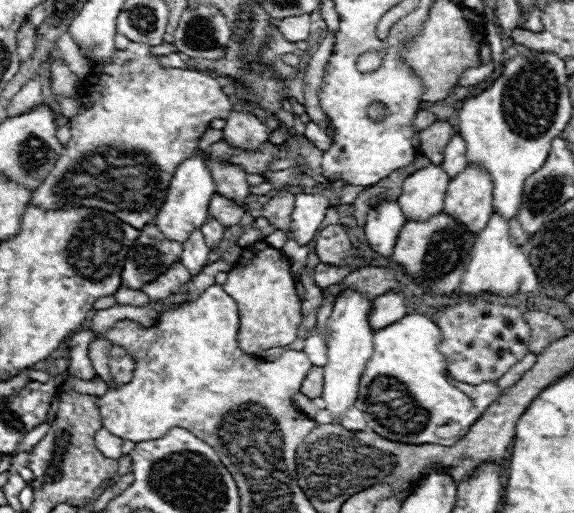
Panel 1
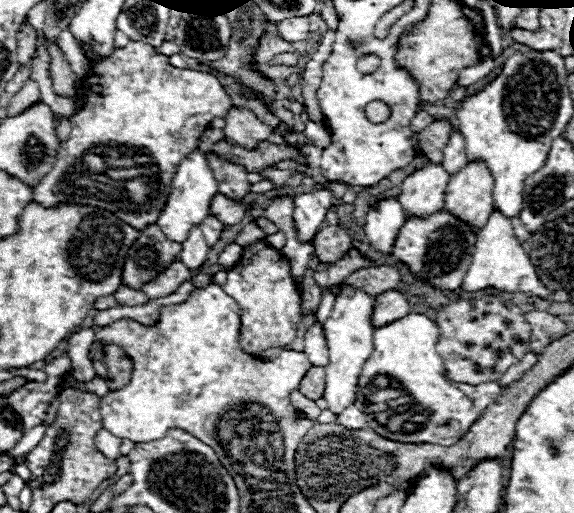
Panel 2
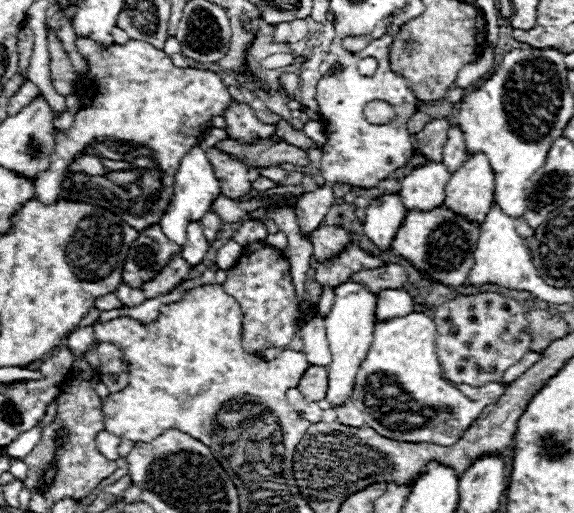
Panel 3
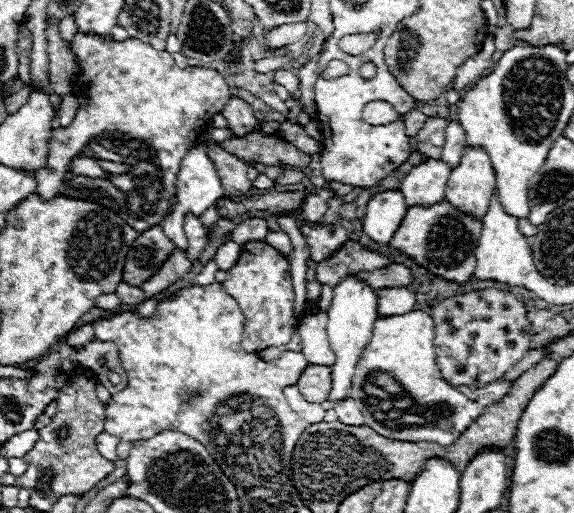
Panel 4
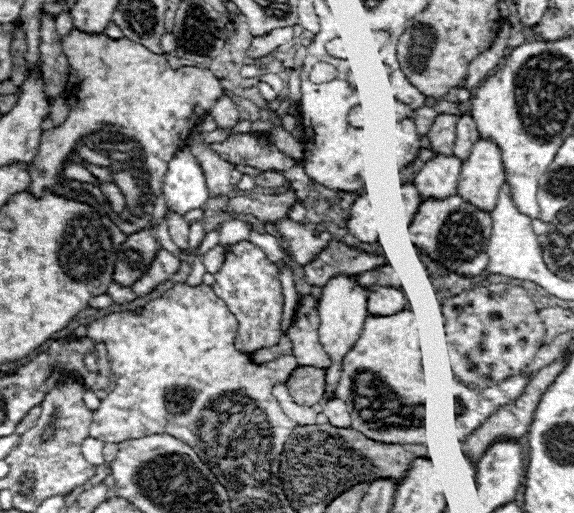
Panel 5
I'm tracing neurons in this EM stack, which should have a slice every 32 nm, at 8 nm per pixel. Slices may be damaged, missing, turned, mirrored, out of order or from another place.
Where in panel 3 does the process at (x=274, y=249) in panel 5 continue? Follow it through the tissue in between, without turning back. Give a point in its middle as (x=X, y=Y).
(x=280, y=241)

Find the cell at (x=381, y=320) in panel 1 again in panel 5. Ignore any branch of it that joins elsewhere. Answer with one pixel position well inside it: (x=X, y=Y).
(x=382, y=300)

